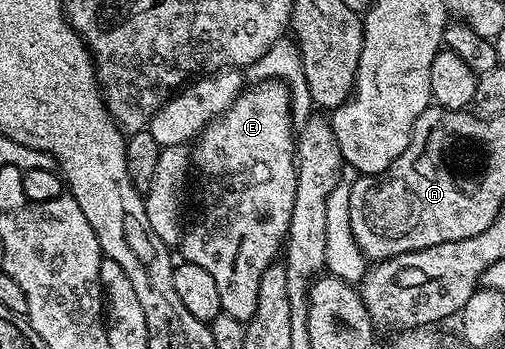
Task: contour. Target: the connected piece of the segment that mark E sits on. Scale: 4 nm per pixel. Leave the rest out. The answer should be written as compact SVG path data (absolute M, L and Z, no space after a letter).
M279 80L251 83L236 102L203 130L192 144L192 164L202 179L202 213L198 224L185 229L180 241L181 259L201 266L212 274L220 294L223 312L243 322L256 314L256 294L260 294L260 278L279 259L284 248L292 208L296 206L298 165L296 163L296 129L290 117L290 92Z

